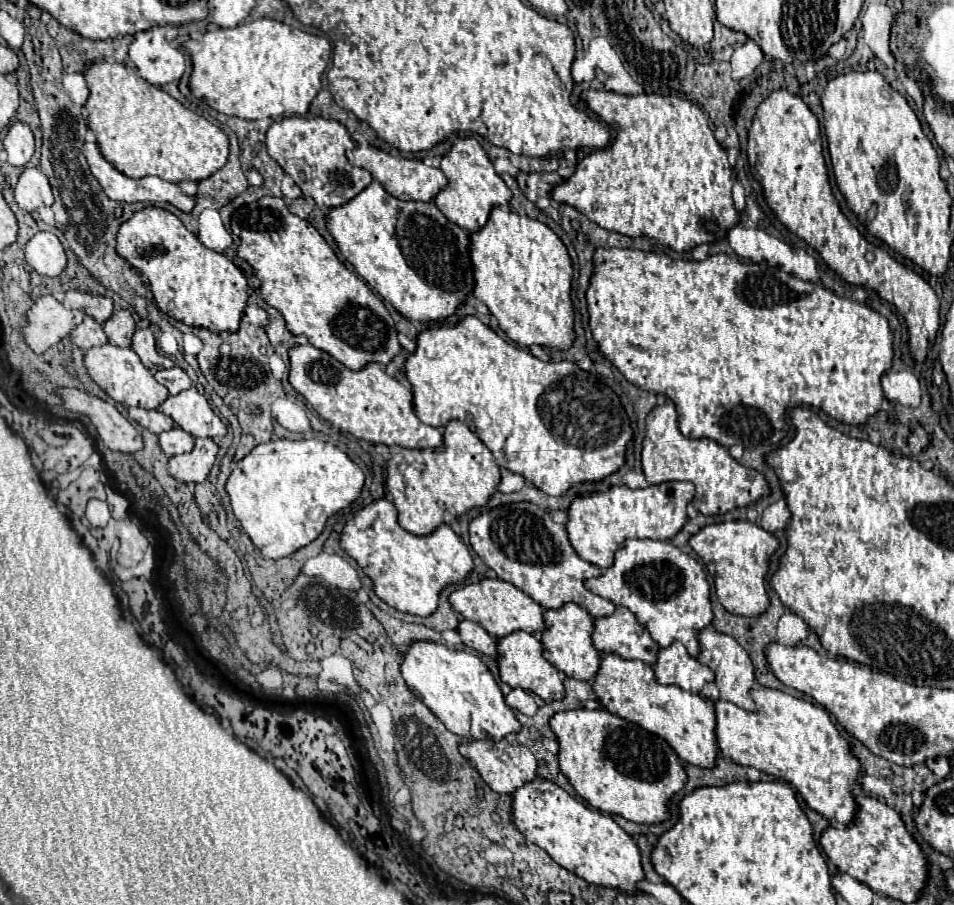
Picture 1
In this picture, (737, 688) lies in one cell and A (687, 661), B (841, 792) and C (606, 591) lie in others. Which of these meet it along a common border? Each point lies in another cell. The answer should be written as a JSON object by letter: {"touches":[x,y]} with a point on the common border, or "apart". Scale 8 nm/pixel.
{"A":{"touches":[707,666]},"B":{"touches":[739,706]},"C":{"touches":[697,639]}}

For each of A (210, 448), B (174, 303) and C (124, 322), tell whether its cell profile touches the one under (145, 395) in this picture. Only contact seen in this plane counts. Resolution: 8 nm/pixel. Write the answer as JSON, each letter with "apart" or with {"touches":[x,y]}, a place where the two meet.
{"A":"apart","B":"apart","C":{"touches":[117,346]}}

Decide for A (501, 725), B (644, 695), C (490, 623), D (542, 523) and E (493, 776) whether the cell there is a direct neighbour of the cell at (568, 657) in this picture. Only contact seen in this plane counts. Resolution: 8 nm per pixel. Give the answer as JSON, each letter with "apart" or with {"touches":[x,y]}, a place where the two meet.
{"A":"apart","B":{"touches":[598,667]},"C":{"touches":[543,622]},"D":{"touches":[576,604]},"E":"apart"}

